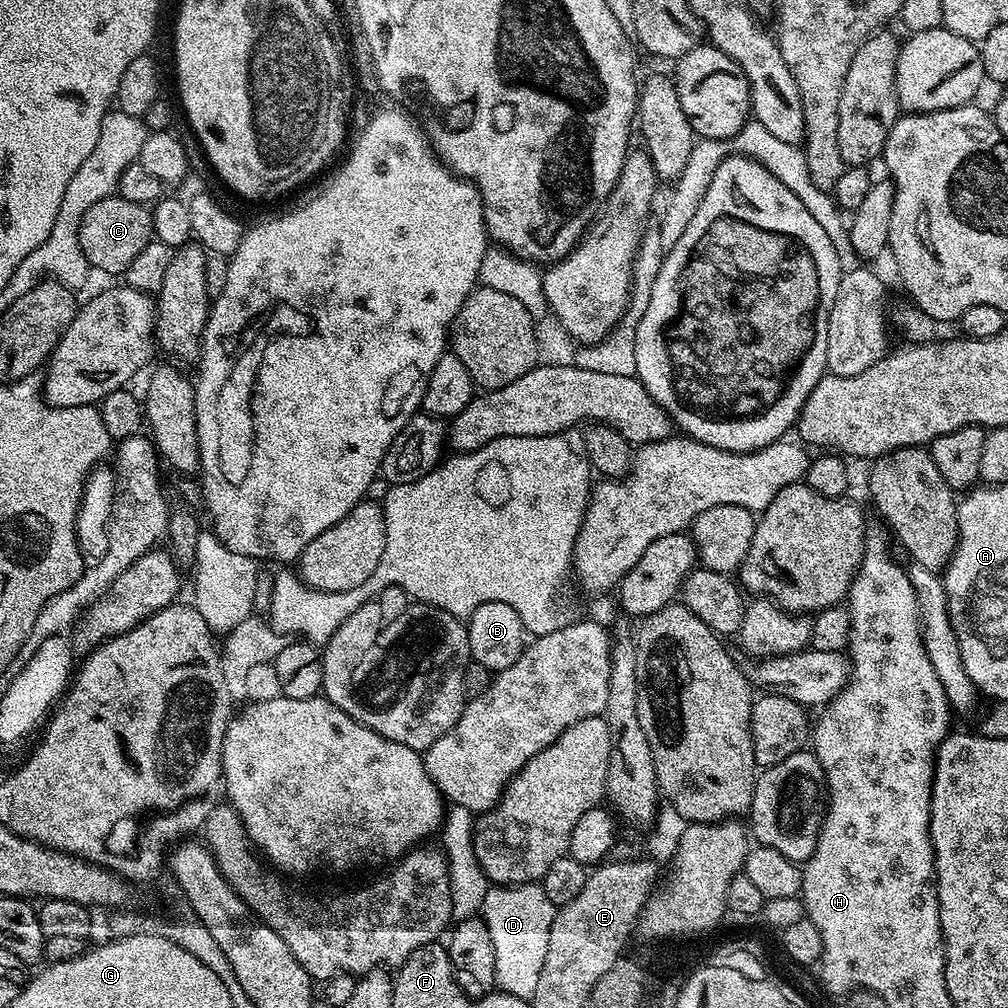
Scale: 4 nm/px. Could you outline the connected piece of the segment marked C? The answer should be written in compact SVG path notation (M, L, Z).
M118 194L108 196L102 202L95 202L86 211L78 230L78 238L91 267L101 268L113 277L119 277L153 240L152 213L145 205L126 202Z

